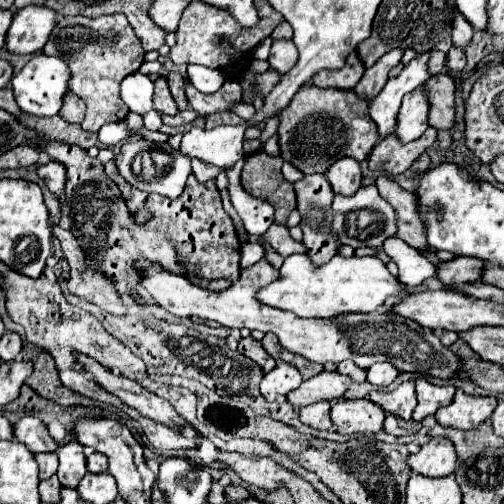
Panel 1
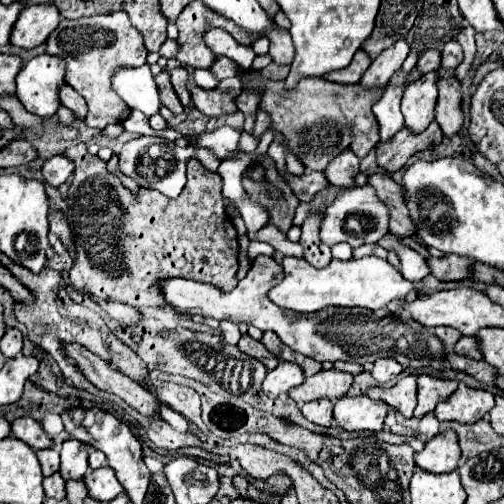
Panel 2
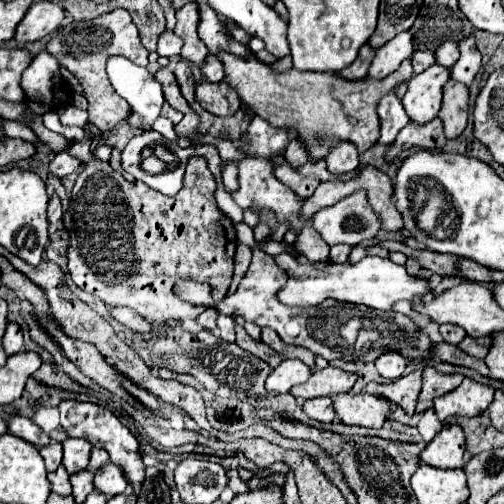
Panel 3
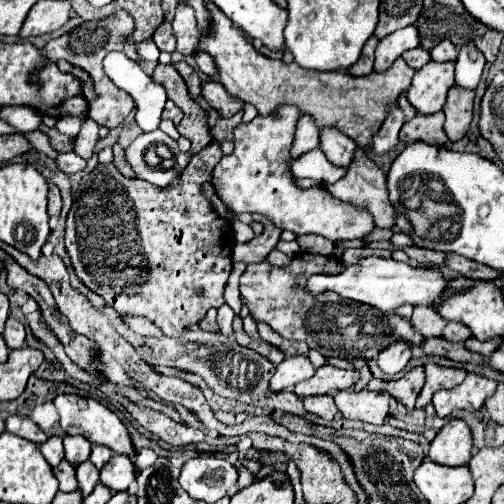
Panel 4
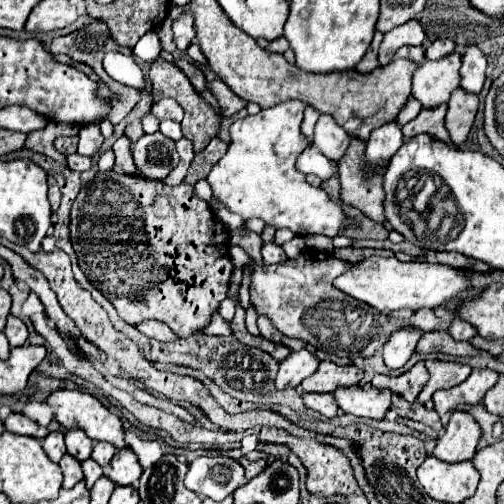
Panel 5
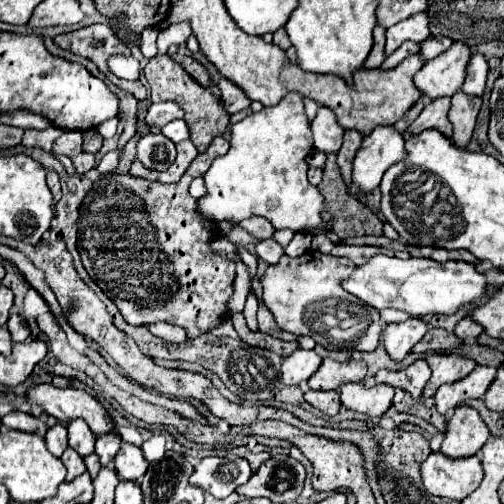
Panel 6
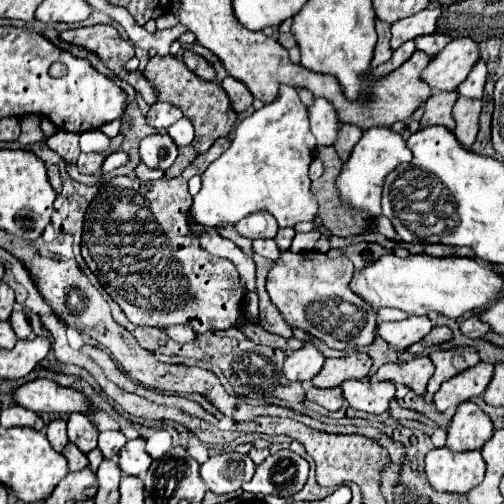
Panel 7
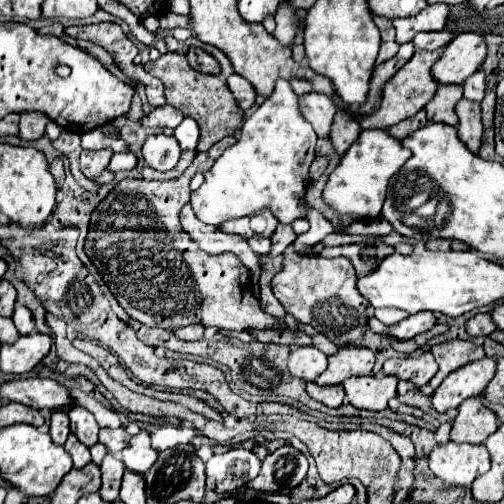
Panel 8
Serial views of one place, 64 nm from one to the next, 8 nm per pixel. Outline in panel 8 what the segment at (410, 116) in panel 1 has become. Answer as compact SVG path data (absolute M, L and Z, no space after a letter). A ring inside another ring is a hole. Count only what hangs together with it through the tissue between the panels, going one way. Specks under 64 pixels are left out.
M466 32L458 34L446 48L444 54L432 66L432 76L438 84L462 84L486 58L486 44L480 34Z

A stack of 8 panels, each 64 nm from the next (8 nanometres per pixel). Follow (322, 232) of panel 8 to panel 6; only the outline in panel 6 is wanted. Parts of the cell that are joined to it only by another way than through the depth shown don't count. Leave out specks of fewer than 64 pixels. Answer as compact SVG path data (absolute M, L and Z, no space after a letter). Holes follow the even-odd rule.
M297 232L294 234L292 242L284 248L284 252L288 256L302 256L310 248L310 240L312 240L310 233Z

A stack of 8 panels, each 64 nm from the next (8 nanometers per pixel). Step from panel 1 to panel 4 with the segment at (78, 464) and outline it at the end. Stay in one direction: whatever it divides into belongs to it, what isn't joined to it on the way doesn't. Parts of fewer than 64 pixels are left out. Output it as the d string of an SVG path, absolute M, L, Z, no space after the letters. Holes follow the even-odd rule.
M66 436L64 438L66 448L66 460L76 468L78 464L86 462L90 456L90 444L82 436Z

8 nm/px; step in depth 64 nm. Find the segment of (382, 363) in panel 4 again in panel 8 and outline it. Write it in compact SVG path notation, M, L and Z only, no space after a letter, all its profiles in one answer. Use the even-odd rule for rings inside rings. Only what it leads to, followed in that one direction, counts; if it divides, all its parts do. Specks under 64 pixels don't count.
M432 312L412 314L412 316L404 318L398 324L392 324L392 326L382 326L380 320L376 320L374 316L370 318L370 330L372 332L378 332L378 334L388 336L388 338L396 338L396 340L412 340L414 336L428 332L434 324L436 324L436 318Z

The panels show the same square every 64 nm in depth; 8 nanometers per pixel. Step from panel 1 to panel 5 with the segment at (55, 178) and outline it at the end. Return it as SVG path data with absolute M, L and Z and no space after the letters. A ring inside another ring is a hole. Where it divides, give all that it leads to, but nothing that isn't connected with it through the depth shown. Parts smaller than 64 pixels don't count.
M70 154L70 156L66 156L66 166L68 166L70 170L74 170L74 172L84 172L84 170L90 168L90 164L92 164L92 160L86 158L86 156L80 156L80 154Z

